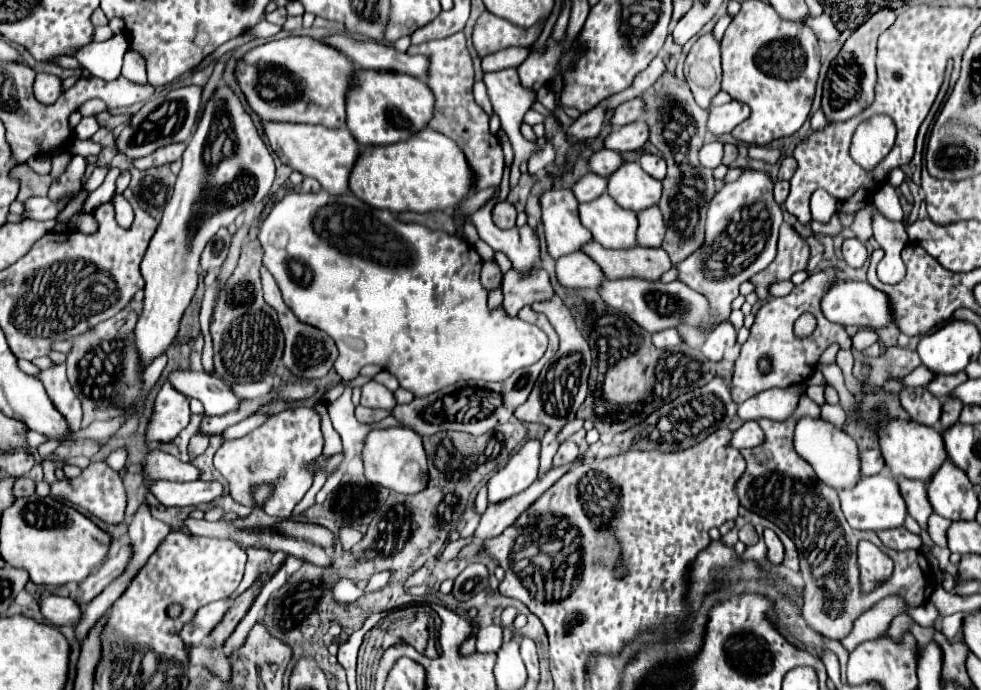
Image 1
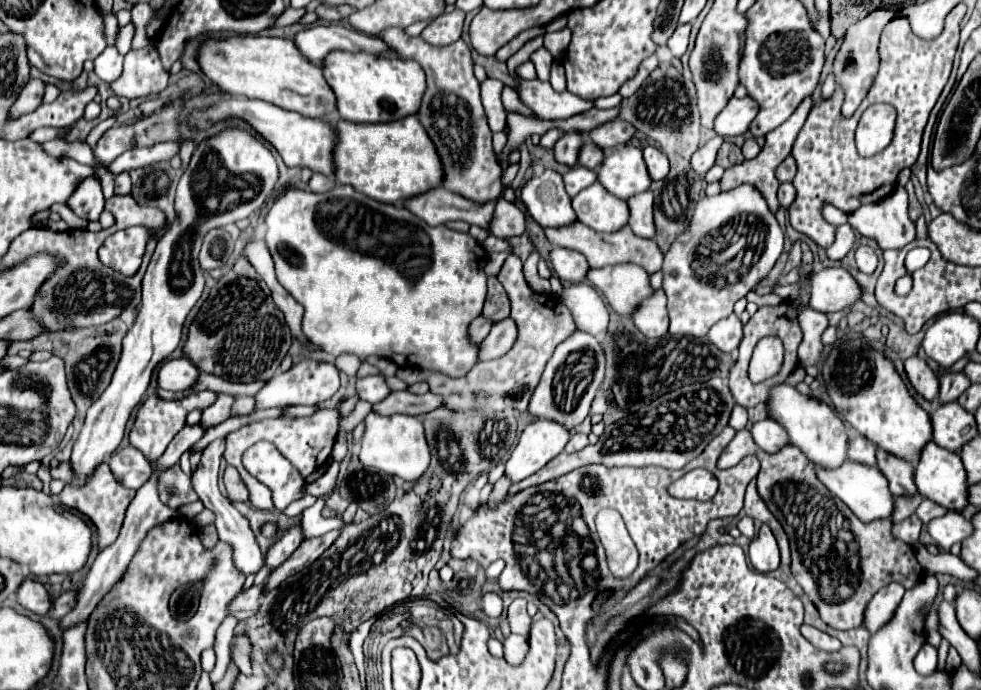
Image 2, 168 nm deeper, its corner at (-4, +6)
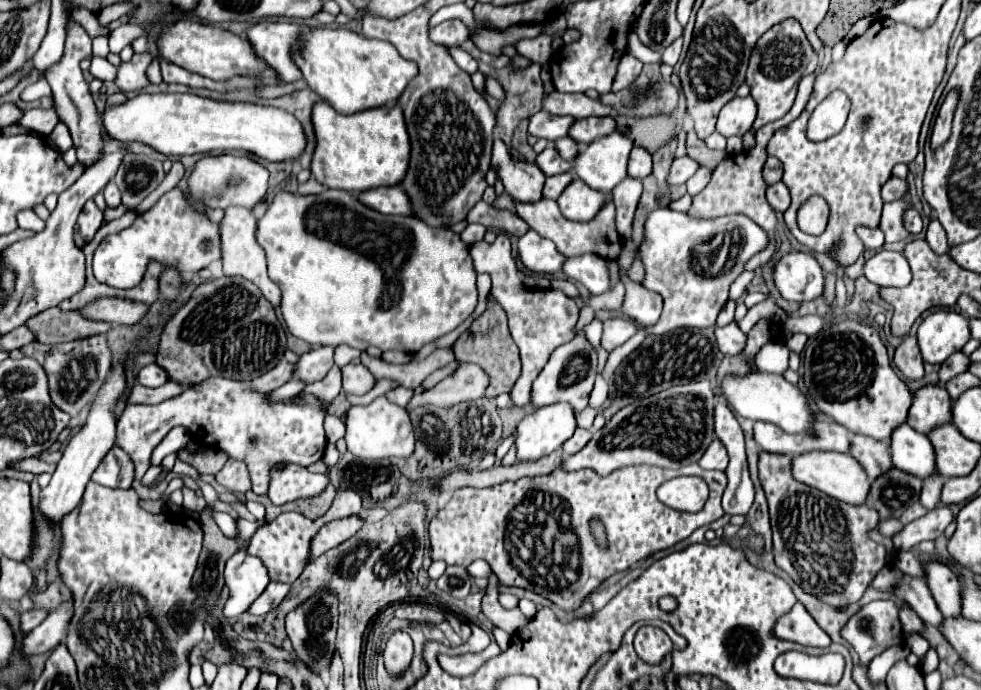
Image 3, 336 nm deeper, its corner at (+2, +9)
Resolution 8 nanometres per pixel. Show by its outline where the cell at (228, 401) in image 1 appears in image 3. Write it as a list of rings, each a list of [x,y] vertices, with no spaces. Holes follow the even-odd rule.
[[[156,363],[146,365],[138,371],[138,383],[142,383],[144,387],[160,387],[168,381],[168,377],[164,375],[164,369],[156,367]]]

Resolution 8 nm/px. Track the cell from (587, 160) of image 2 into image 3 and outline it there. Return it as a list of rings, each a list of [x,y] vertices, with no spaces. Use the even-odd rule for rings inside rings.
[[[564,137],[564,139],[556,139],[554,141],[554,149],[560,153],[562,159],[566,161],[572,161],[576,155],[578,155],[578,145],[576,141],[572,141],[570,137]]]

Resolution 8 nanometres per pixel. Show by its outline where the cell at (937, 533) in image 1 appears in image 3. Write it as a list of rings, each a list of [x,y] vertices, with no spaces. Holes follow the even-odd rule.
[[[934,475],[932,479],[924,481],[922,495],[920,495],[920,503],[924,503],[926,509],[934,509],[936,507],[936,503],[940,501],[942,485],[944,485],[944,477],[940,477],[940,475]]]

